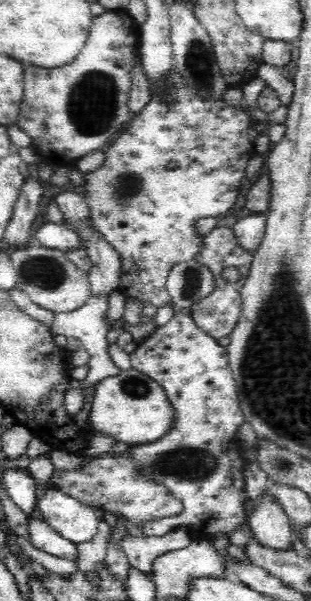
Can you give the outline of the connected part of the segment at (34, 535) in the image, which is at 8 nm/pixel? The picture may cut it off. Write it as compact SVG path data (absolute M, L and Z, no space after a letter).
M30 518L27 539L36 549L76 562L76 557L78 557L76 544L60 536L45 523L44 519Z

